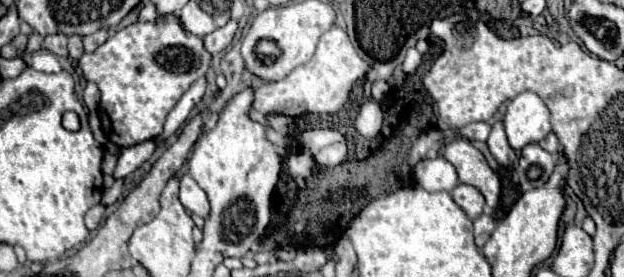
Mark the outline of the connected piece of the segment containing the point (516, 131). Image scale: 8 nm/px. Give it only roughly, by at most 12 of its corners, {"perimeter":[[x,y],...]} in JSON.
{"perimeter":[[531,91],[509,101],[503,125],[515,151],[551,131],[543,99]]}

